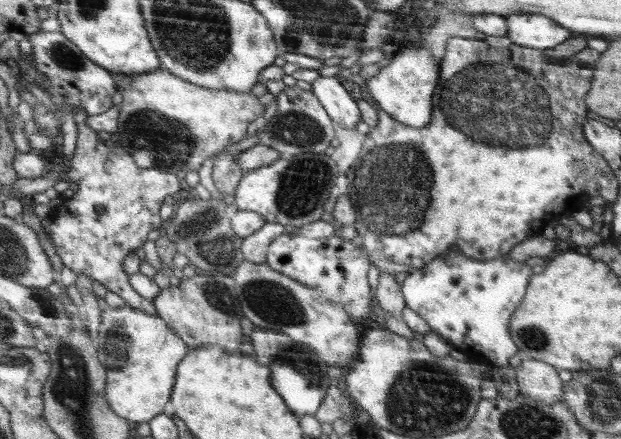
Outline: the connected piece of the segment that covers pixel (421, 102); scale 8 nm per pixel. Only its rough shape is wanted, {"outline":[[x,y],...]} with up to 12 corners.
{"outline":[[424,48],[392,54],[366,86],[391,118],[430,123],[440,62]]}

